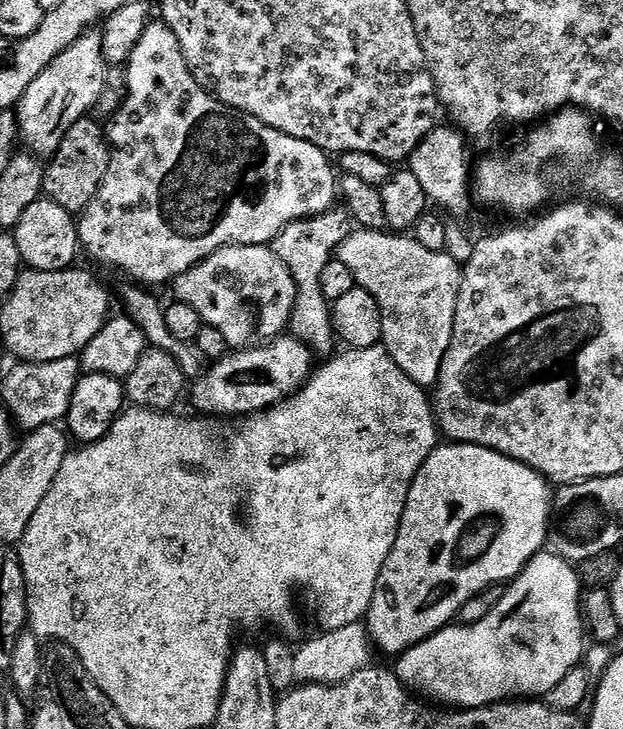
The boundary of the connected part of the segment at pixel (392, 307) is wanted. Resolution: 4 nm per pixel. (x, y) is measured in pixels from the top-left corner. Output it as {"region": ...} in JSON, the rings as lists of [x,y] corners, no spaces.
{"region":[[[356,230],[347,236],[338,249],[338,259],[346,262],[357,285],[365,288],[378,302],[382,310],[382,347],[398,362],[402,374],[419,388],[428,390],[435,385],[454,334],[454,314],[460,293],[461,265],[454,262],[447,252],[426,250],[408,234],[393,234],[388,230]]]}

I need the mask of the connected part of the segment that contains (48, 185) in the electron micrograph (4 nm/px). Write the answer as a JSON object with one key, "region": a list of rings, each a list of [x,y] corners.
{"region":[[[85,118],[74,122],[70,130],[66,130],[66,138],[47,161],[44,170],[43,195],[47,199],[58,202],[68,212],[79,214],[94,202],[102,182],[106,178],[110,145],[106,139],[106,132],[95,119]]]}

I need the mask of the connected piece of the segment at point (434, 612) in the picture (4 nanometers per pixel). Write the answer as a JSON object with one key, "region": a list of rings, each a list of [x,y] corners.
{"region":[[[441,443],[430,458],[418,470],[414,482],[410,486],[410,494],[406,498],[406,510],[402,514],[402,522],[398,530],[398,538],[394,542],[394,550],[390,550],[390,558],[386,558],[386,566],[382,566],[382,574],[378,574],[378,586],[374,586],[374,598],[368,607],[366,625],[371,643],[380,648],[391,658],[399,657],[400,653],[423,640],[429,640],[435,632],[449,627],[457,619],[459,611],[475,596],[486,591],[492,585],[507,585],[519,576],[520,571],[528,565],[537,552],[545,551],[550,540],[550,521],[552,519],[552,501],[554,488],[544,477],[539,476],[530,466],[517,460],[506,458],[489,448],[474,446],[473,444]]]}

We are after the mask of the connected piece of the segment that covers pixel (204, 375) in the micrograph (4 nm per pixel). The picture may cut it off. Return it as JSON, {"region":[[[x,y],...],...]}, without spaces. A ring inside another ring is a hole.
{"region":[[[291,334],[259,346],[229,351],[195,377],[192,400],[198,411],[212,416],[208,418],[243,418],[253,412],[265,412],[291,398],[308,383],[314,371],[312,359],[312,349]]]}

